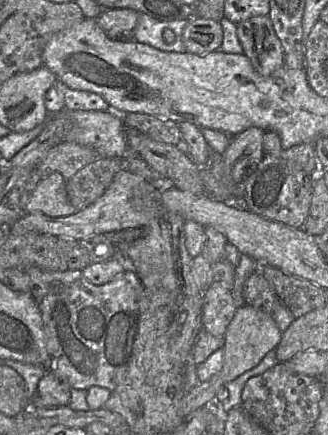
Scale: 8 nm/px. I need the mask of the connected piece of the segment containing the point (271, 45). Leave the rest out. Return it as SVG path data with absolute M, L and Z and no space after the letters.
M254 16L237 24L237 37L256 72L269 76L284 63L284 51L269 16Z

